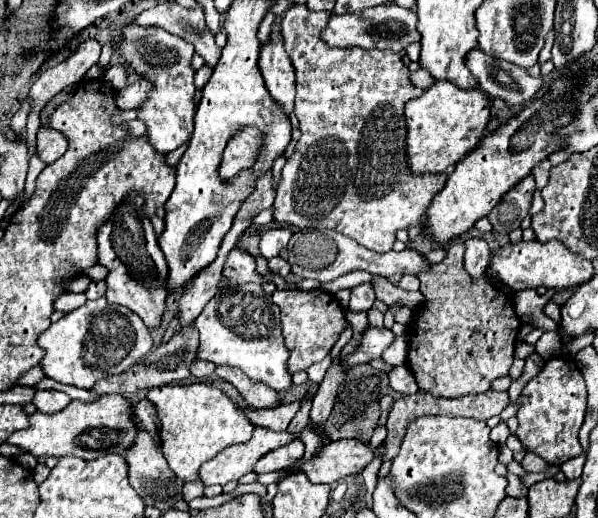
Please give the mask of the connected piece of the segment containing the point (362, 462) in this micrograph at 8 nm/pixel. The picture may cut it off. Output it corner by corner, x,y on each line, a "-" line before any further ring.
341,439
329,443
321,455
315,455
309,463
295,465
295,471
305,471
313,483
335,483
347,475
359,475
375,457
381,459
385,443
371,447
361,439

